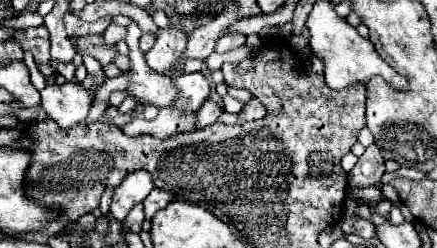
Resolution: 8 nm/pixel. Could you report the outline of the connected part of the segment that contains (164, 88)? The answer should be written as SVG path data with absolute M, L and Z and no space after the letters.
M136 21L128 25L128 47L130 47L130 83L128 91L138 97L144 105L154 105L154 107L164 107L172 105L176 99L176 87L172 79L164 79L164 75L156 75L146 63L144 63L144 53L138 49L138 39L142 35L142 29L138 27Z

